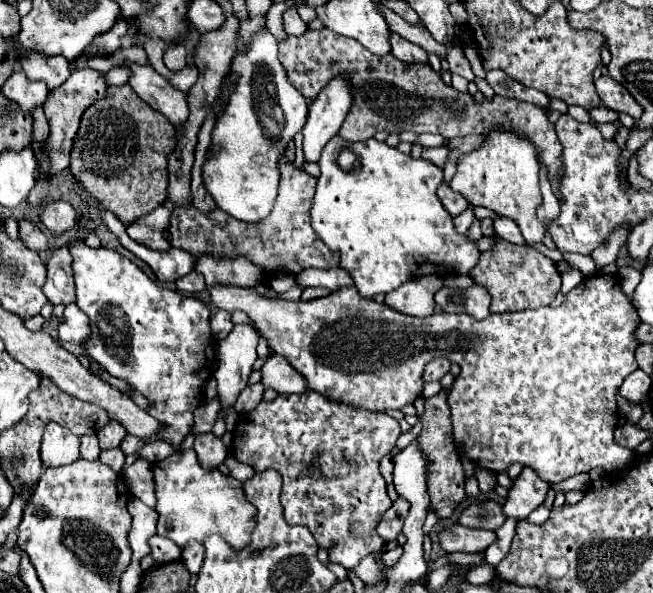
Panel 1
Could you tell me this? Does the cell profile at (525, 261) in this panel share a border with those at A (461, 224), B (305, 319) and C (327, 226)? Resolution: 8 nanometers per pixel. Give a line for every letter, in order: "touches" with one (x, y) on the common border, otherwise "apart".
A: apart
B: touches (520, 310)
C: touches (475, 263)

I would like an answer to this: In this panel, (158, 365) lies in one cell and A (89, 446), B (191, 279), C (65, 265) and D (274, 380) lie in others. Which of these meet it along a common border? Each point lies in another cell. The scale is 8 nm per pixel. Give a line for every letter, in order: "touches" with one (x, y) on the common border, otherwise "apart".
A: apart
B: touches (184, 291)
C: touches (72, 272)
D: apart

